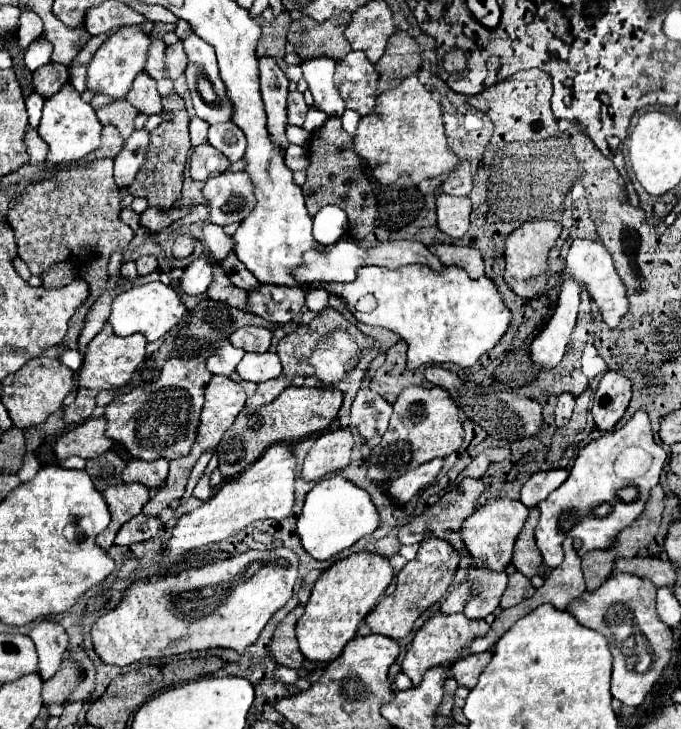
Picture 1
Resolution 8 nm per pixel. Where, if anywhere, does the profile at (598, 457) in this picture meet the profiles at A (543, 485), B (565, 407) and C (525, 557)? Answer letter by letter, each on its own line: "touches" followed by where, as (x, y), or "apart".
A: touches (553, 491)
B: apart
C: touches (535, 539)

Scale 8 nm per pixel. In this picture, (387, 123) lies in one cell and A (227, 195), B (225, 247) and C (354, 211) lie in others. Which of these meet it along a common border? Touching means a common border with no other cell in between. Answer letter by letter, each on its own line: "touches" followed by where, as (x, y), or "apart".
A: apart
B: apart
C: touches (356, 151)

